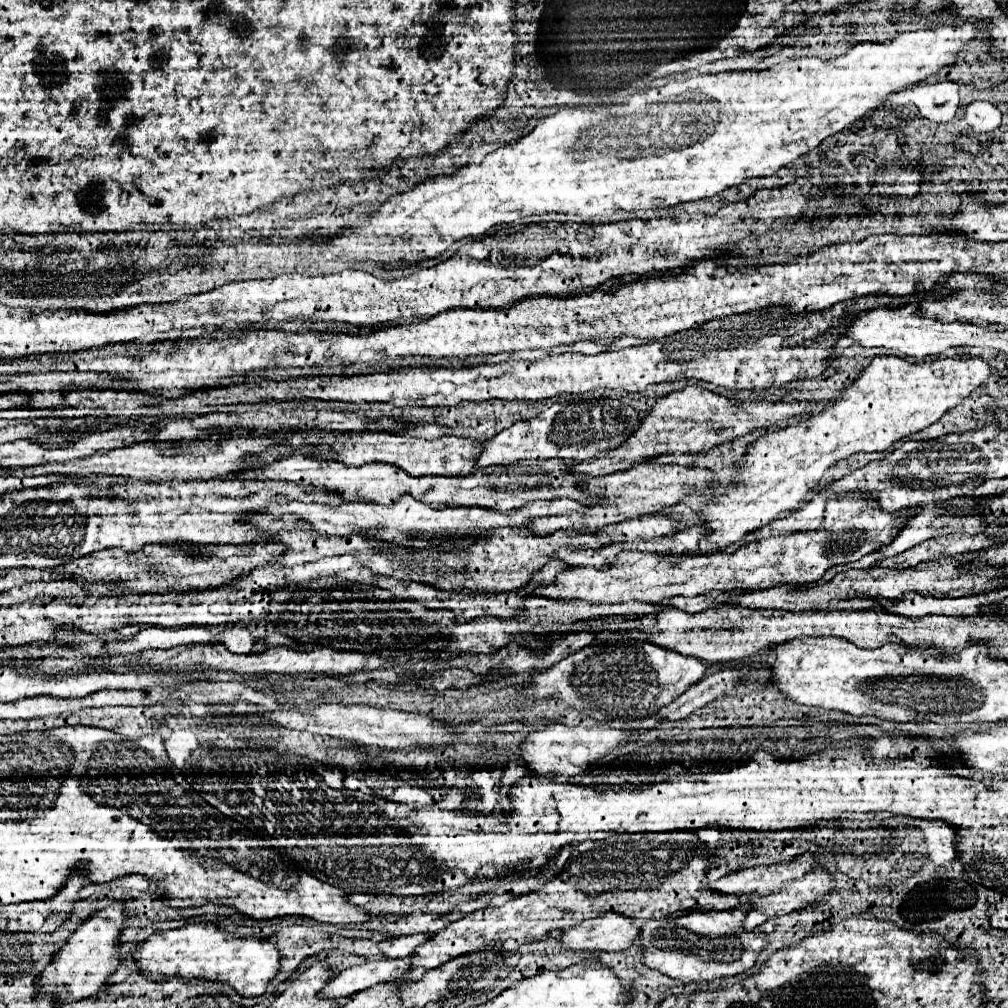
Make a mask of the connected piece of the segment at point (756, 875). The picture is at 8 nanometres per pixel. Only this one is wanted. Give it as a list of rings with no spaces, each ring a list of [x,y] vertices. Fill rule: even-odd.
[[[803,855],[803,857],[799,857],[791,863],[783,863],[783,865],[741,869],[741,871],[721,877],[719,881],[709,883],[707,887],[711,887],[711,891],[735,895],[735,897],[747,895],[749,911],[747,911],[747,917],[743,919],[743,929],[753,931],[755,927],[763,925],[767,919],[771,919],[775,915],[787,915],[791,911],[797,911],[797,909],[803,909],[803,907],[815,903],[825,893],[829,893],[833,889],[833,885],[835,885],[833,875],[821,867],[813,869],[813,855]]]

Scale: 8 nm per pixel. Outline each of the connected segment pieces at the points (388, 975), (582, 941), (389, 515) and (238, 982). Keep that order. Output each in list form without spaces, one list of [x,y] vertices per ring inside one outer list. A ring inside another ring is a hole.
[[[377,959],[367,961],[357,967],[349,967],[335,975],[323,991],[319,991],[321,999],[341,999],[353,993],[359,993],[363,989],[369,989],[377,983],[389,983],[389,981],[401,981],[409,971],[411,959]]]
[[[605,913],[603,917],[589,919],[579,927],[563,931],[561,947],[563,951],[623,951],[631,947],[631,943],[637,937],[639,937],[639,923],[635,919],[623,917],[619,913]]]
[[[411,495],[401,497],[399,501],[391,503],[389,507],[383,505],[375,505],[375,503],[365,503],[365,501],[357,501],[357,503],[343,503],[343,505],[319,505],[319,503],[299,503],[299,501],[289,501],[289,503],[269,503],[269,507],[265,509],[265,513],[281,517],[287,513],[299,515],[301,519],[309,521],[313,525],[315,531],[319,533],[327,533],[327,535],[349,535],[353,531],[367,531],[367,529],[379,529],[381,531],[381,539],[385,541],[395,541],[397,545],[403,547],[429,547],[431,541],[423,541],[421,537],[411,539],[411,533],[429,533],[429,531],[437,531],[437,533],[467,533],[467,531],[475,531],[475,529],[496,529],[499,527],[519,527],[528,523],[523,515],[522,508],[512,509],[506,512],[489,511],[489,509],[473,509],[473,507],[445,507],[445,509],[433,509],[427,507],[425,503],[413,499]]]
[[[189,923],[181,929],[173,931],[157,931],[151,937],[147,937],[141,945],[137,945],[131,951],[131,957],[135,959],[137,971],[145,975],[147,981],[169,981],[171,977],[187,977],[187,979],[207,979],[207,981],[219,981],[229,983],[241,997],[259,997],[265,993],[269,981],[279,971],[279,951],[275,943],[269,939],[239,939],[225,931],[215,929],[211,923]]]

